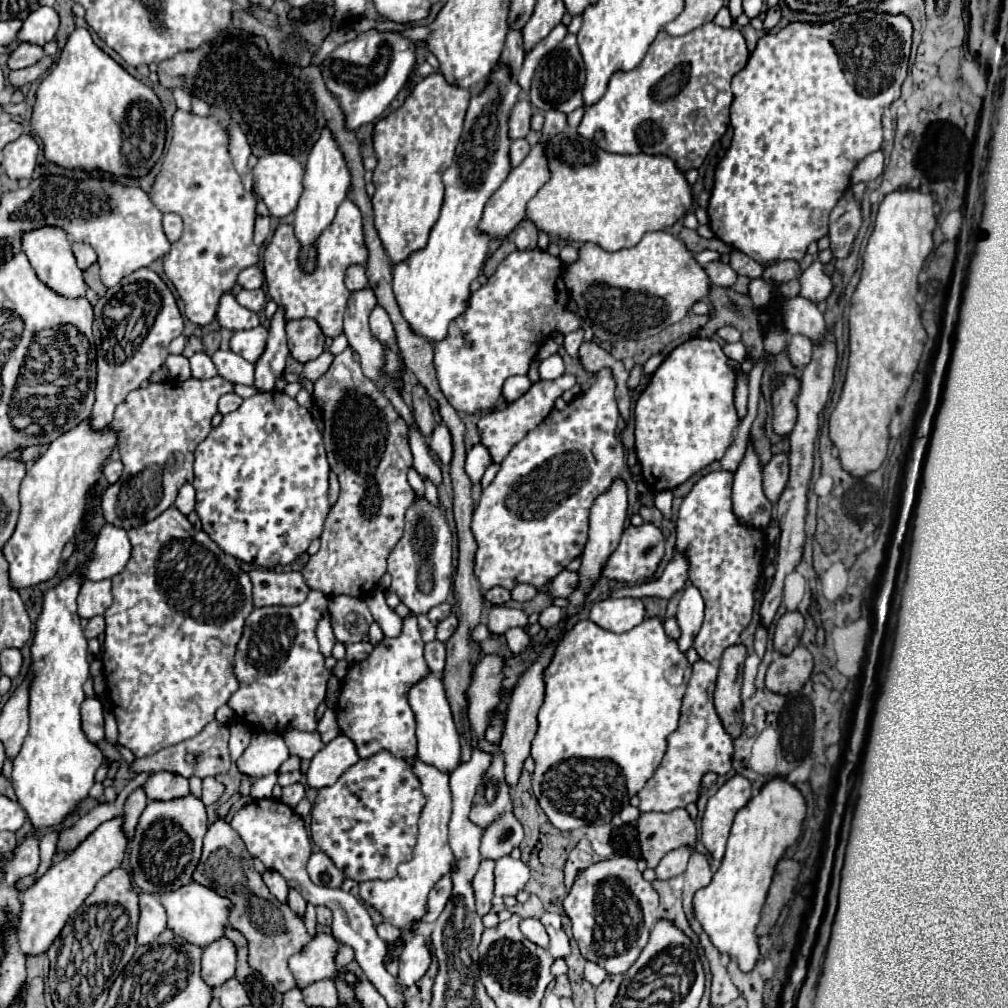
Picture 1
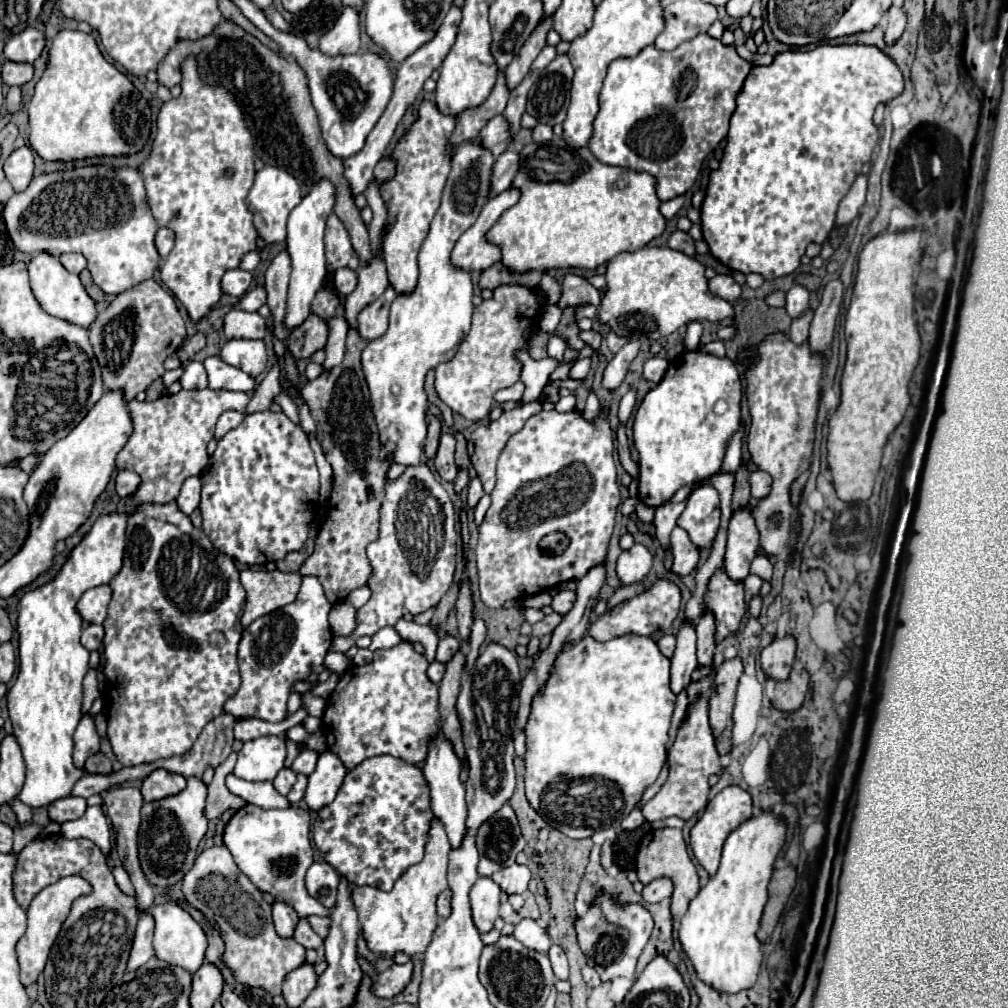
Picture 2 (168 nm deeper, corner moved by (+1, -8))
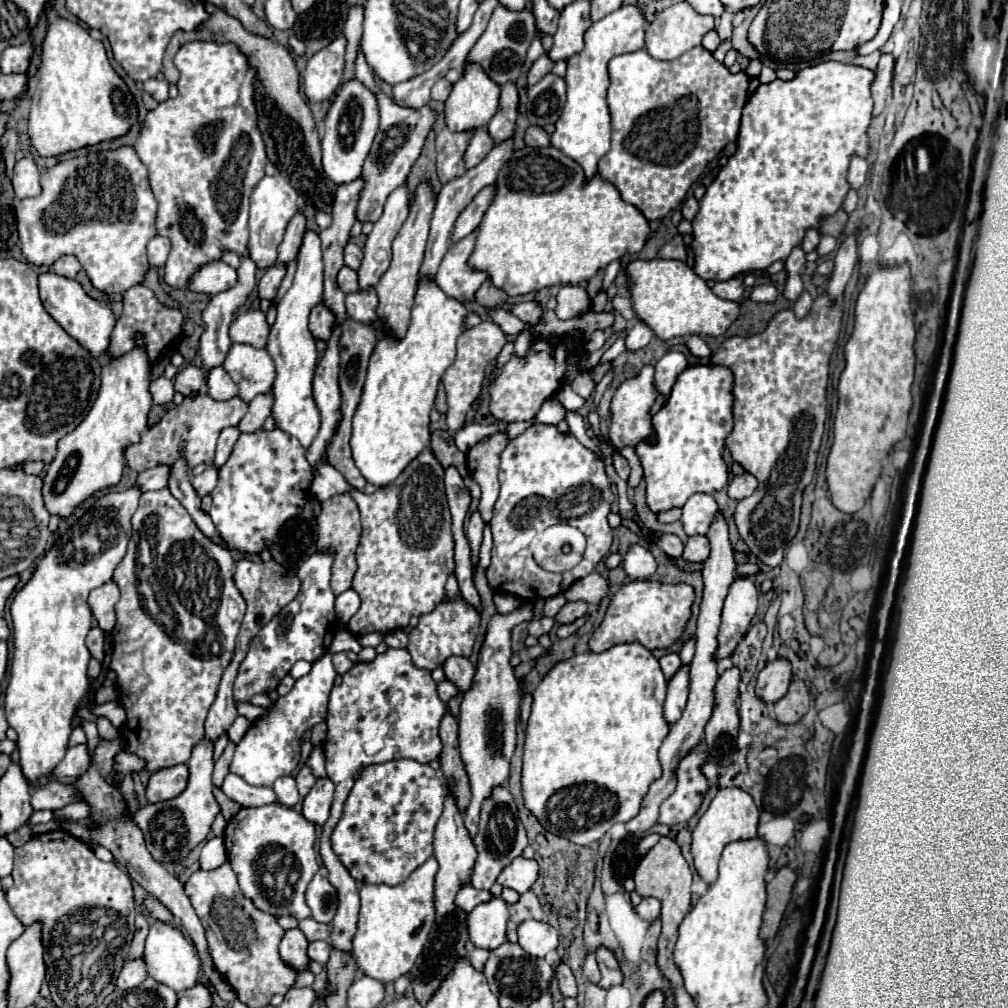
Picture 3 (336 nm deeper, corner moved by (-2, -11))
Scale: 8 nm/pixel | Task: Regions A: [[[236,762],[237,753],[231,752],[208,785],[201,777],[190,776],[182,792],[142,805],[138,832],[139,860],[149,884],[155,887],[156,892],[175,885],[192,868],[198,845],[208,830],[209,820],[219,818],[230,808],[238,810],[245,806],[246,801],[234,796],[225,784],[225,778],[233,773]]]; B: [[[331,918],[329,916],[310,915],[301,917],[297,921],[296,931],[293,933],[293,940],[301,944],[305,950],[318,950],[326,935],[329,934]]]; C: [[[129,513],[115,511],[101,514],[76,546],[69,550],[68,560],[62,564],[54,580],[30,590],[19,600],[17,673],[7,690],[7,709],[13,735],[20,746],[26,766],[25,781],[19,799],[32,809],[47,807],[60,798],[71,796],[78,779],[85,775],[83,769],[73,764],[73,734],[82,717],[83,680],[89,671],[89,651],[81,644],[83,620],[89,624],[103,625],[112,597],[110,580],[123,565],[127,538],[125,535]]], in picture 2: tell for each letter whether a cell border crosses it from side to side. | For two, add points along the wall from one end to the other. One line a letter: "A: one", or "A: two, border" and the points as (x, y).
A: two, border (207, 785), (203, 809), (204, 814), (209, 819)
B: two, border (306, 917), (305, 920), (323, 939)
C: two, border (108, 585), (103, 583), (90, 587), (79, 598), (76, 609), (83, 619)

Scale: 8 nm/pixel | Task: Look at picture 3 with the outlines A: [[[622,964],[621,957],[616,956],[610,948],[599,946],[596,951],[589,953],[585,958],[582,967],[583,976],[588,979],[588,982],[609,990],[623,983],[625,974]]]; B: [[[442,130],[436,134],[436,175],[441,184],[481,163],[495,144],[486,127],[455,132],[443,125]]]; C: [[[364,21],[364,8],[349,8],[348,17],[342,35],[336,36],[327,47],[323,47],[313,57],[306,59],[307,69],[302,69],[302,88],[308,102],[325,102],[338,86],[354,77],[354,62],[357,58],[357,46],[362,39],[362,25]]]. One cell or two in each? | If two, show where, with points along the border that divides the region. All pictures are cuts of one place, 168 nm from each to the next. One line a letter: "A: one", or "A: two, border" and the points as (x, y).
A: two, border (593, 952), (600, 972), (598, 984)
B: two, border (475, 130), (470, 136), (464, 151), (464, 164), (467, 168)
C: two, border (342, 34), (345, 35), (347, 42), (345, 70), (341, 77), (342, 81)

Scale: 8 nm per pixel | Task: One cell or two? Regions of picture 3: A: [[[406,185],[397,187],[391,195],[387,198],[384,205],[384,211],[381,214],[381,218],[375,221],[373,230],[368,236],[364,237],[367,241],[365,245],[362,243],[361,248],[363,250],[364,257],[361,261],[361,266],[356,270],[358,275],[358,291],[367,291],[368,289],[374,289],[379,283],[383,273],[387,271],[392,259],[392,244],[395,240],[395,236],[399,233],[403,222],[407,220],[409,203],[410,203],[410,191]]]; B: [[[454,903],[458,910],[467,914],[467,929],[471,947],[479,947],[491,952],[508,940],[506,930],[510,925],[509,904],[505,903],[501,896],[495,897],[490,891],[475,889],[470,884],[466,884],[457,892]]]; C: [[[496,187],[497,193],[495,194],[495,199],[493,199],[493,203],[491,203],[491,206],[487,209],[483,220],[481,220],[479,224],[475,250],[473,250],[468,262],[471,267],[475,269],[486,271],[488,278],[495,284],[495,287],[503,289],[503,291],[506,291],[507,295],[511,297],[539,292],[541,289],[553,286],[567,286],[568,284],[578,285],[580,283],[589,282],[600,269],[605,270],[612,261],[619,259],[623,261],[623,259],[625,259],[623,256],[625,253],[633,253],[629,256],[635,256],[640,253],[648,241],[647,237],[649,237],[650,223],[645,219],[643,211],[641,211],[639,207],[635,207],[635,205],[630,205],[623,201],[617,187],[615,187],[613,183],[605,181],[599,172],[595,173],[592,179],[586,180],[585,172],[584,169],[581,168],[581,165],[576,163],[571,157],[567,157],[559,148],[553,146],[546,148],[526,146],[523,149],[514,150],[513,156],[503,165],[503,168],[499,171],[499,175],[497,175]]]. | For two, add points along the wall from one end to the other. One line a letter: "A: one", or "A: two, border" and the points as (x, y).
A: one
B: two, border (494, 896), (479, 902), (467, 914)
C: one

